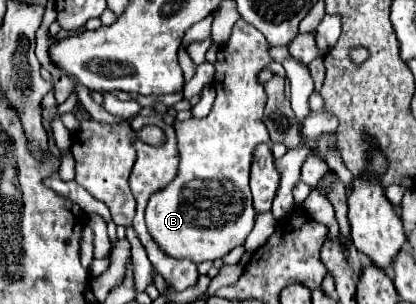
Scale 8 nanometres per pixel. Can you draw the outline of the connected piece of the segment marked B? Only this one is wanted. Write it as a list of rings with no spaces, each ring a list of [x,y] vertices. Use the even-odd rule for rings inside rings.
[[[242,18],[234,24],[234,30],[232,30],[232,36],[230,40],[220,46],[218,50],[218,60],[216,60],[216,76],[214,76],[214,86],[216,86],[216,100],[214,100],[214,106],[212,106],[212,112],[206,116],[206,118],[190,118],[186,122],[174,122],[174,130],[176,130],[176,138],[178,138],[178,152],[180,152],[180,164],[178,164],[178,174],[176,178],[164,186],[160,192],[154,192],[148,200],[148,206],[146,206],[146,226],[148,226],[148,234],[154,238],[154,242],[158,244],[158,248],[162,248],[166,254],[170,254],[172,258],[190,258],[194,264],[200,264],[204,260],[216,260],[216,258],[222,258],[224,254],[228,254],[232,248],[240,246],[242,244],[242,238],[246,238],[250,234],[250,230],[253,229],[256,211],[253,207],[252,195],[249,186],[250,167],[252,163],[252,150],[256,144],[260,142],[270,142],[270,136],[268,136],[268,130],[262,122],[262,108],[266,104],[266,92],[262,88],[262,84],[258,84],[256,76],[258,72],[270,62],[270,54],[268,54],[268,42],[266,38],[260,34],[260,30],[256,30],[254,26],[250,26],[248,22],[244,22]]]

